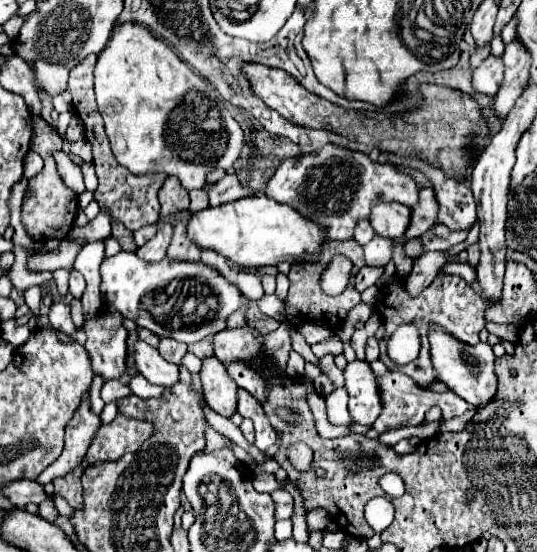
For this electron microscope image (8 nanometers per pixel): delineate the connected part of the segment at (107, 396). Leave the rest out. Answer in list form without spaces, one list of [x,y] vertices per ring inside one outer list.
[[[112,379],[112,381],[106,381],[106,385],[102,387],[102,399],[104,403],[110,403],[110,401],[116,401],[118,397],[126,397],[130,395],[130,387],[128,385],[122,385],[118,379]]]

